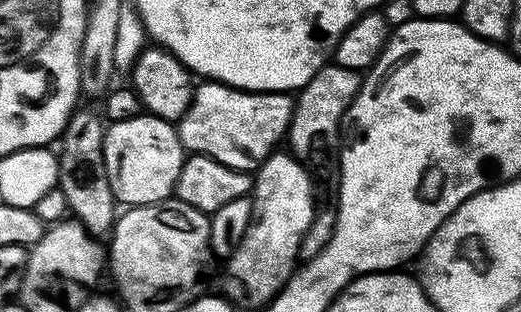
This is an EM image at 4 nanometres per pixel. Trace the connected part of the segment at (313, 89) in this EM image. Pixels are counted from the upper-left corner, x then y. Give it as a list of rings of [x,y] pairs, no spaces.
[[[324,65],[306,85],[298,92],[295,99],[295,112],[291,118],[290,154],[308,168],[323,171],[332,166],[333,152],[341,135],[341,124],[347,109],[355,99],[361,82],[360,72],[334,65]]]

